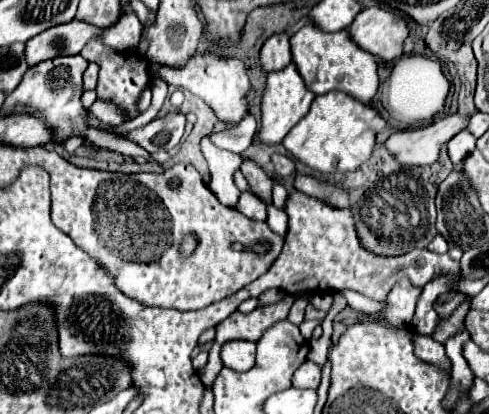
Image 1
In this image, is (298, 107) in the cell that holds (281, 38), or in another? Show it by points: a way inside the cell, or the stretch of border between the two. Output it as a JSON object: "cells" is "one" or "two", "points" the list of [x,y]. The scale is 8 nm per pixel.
{"cells":"two","points":[[267,73],[270,73],[270,71],[285,69],[292,62]]}

